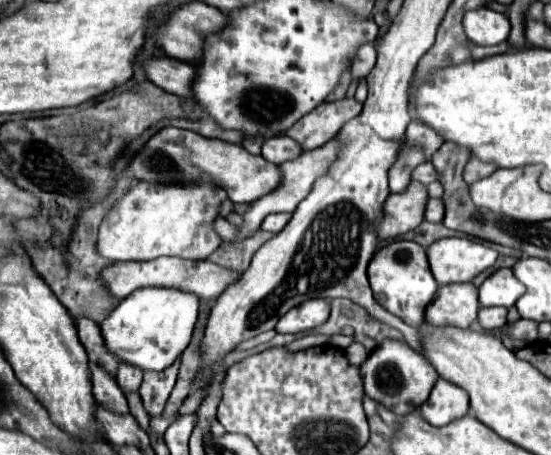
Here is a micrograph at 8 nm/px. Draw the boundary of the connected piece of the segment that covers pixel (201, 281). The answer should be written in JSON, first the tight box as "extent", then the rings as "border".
{"extent":[100,256,240,300],"border":[[[166,256],[150,260],[150,262],[116,262],[100,274],[100,278],[106,282],[110,292],[120,300],[126,298],[130,292],[144,288],[144,286],[168,286],[168,288],[194,292],[200,298],[218,298],[230,284],[234,284],[238,280],[238,276],[240,276],[240,272],[222,268],[222,266],[208,262],[208,260],[196,262],[196,260],[166,258]]]}

